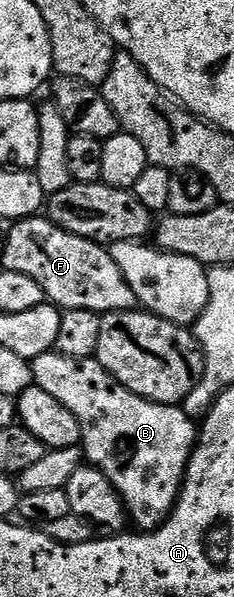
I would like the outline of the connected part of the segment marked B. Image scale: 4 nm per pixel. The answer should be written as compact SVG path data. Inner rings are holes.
M52 352L34 358L31 362L31 371L35 377L34 385L40 386L45 392L49 392L49 396L53 396L53 400L61 400L61 404L65 404L65 408L69 408L69 412L73 412L73 416L77 416L77 424L81 428L81 436L83 437L81 443L82 457L90 465L96 466L105 476L105 480L109 480L109 484L113 484L113 488L117 488L119 498L123 501L123 507L127 510L130 525L139 532L150 532L159 526L165 525L175 508L175 501L179 498L179 492L183 488L183 480L187 476L187 464L197 445L196 423L184 412L182 405L162 406L160 402L150 402L133 392L129 392L129 388L125 388L114 376L109 372L105 372L105 368L96 358L74 358L73 356Z

